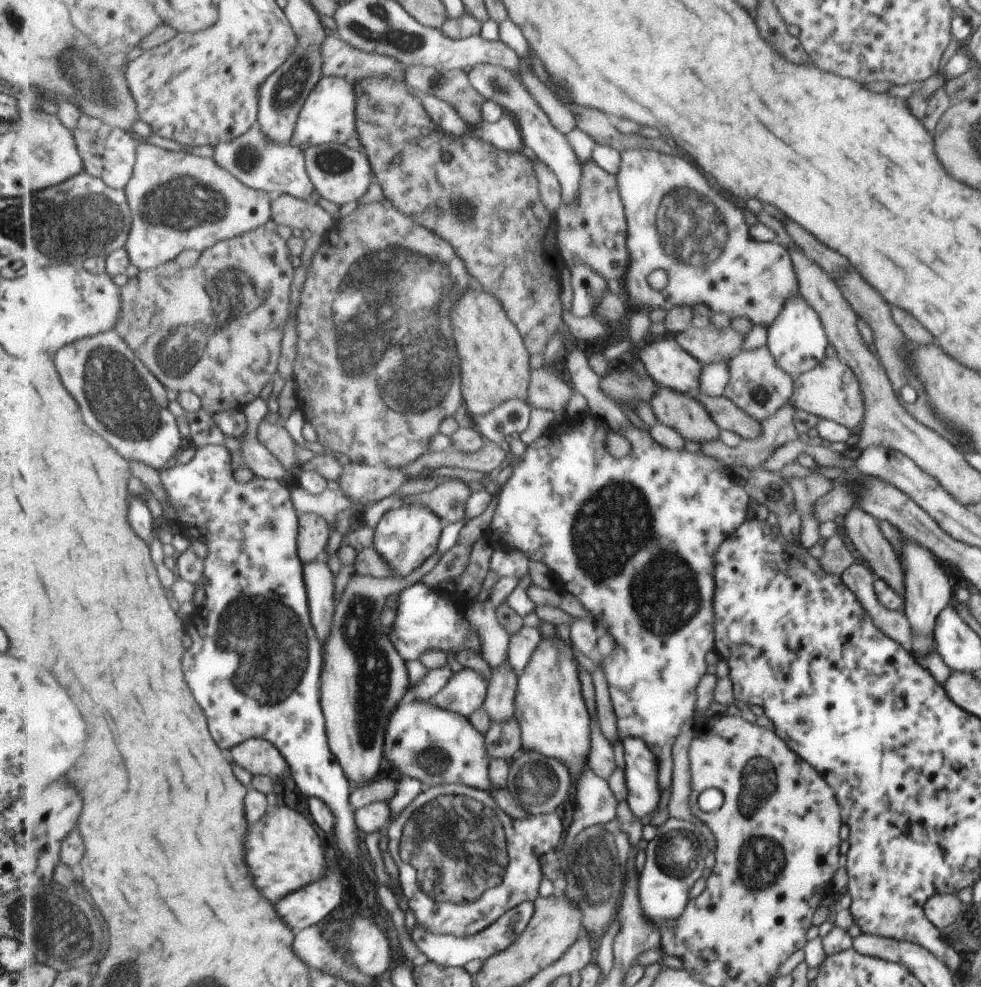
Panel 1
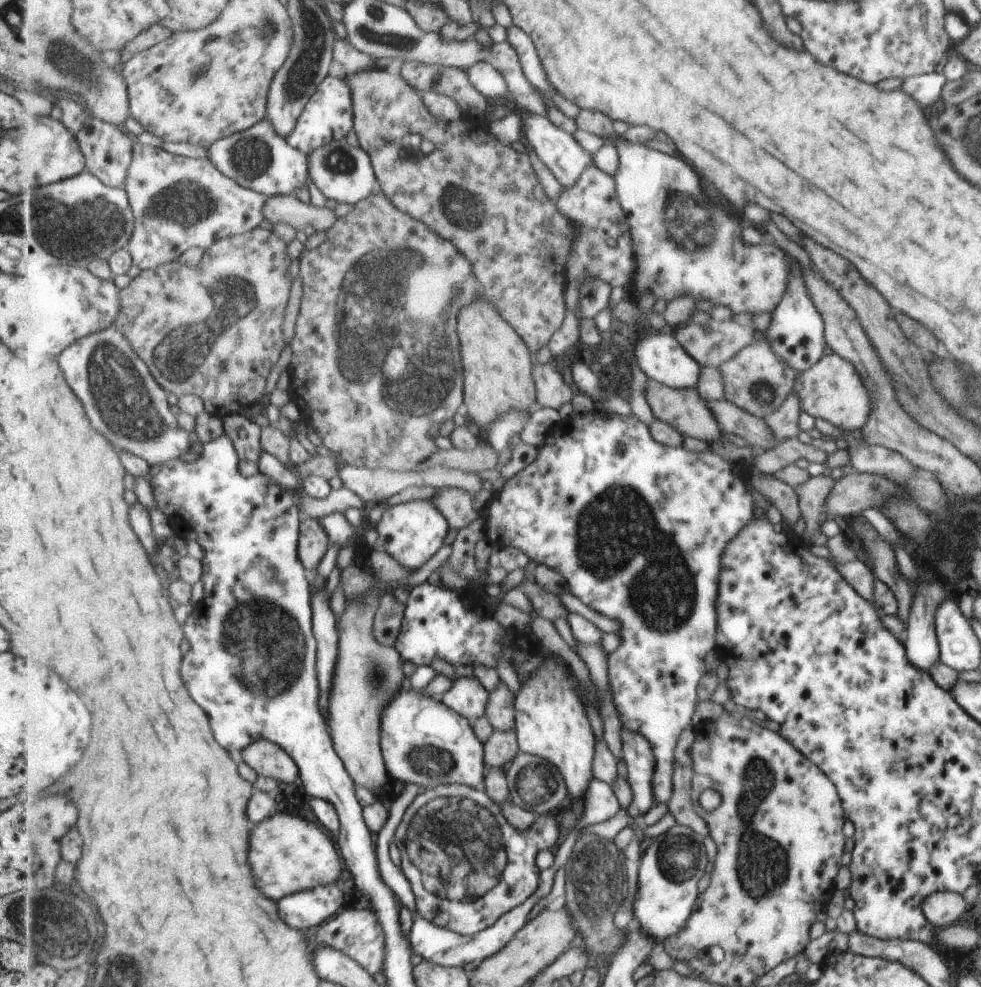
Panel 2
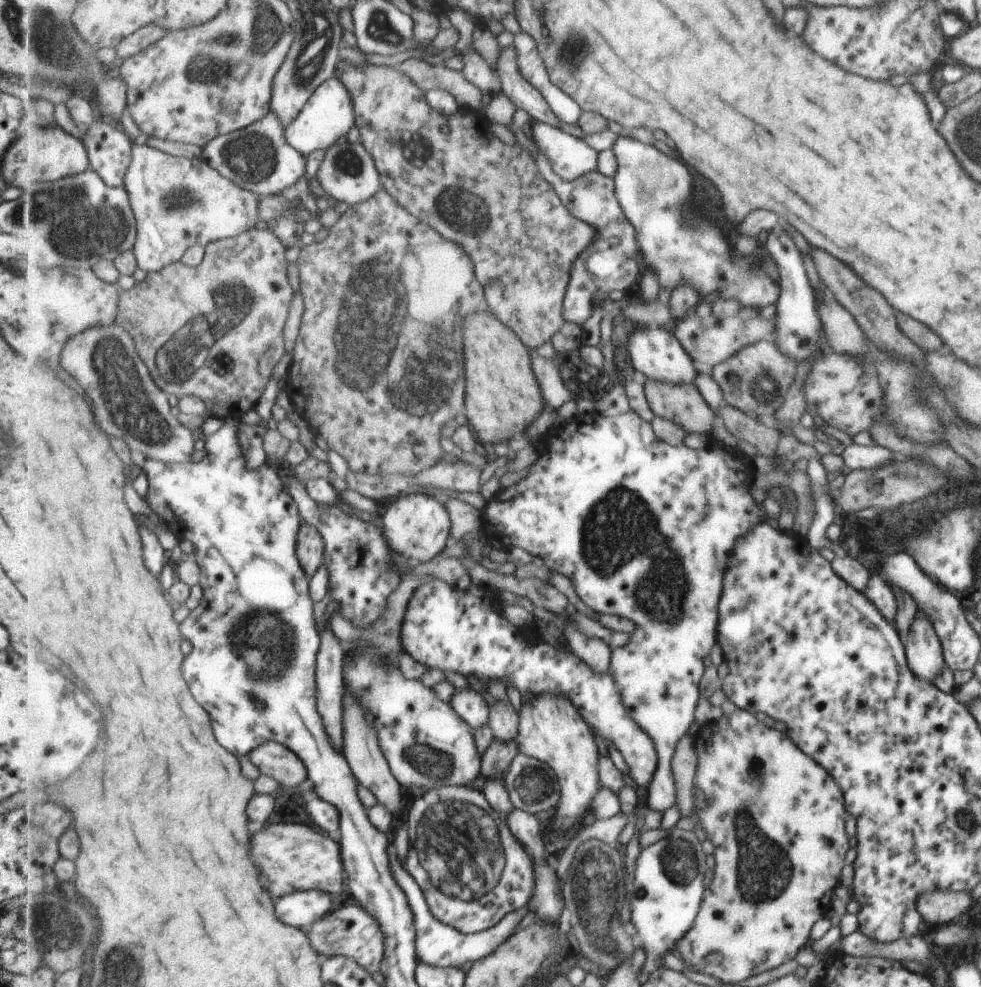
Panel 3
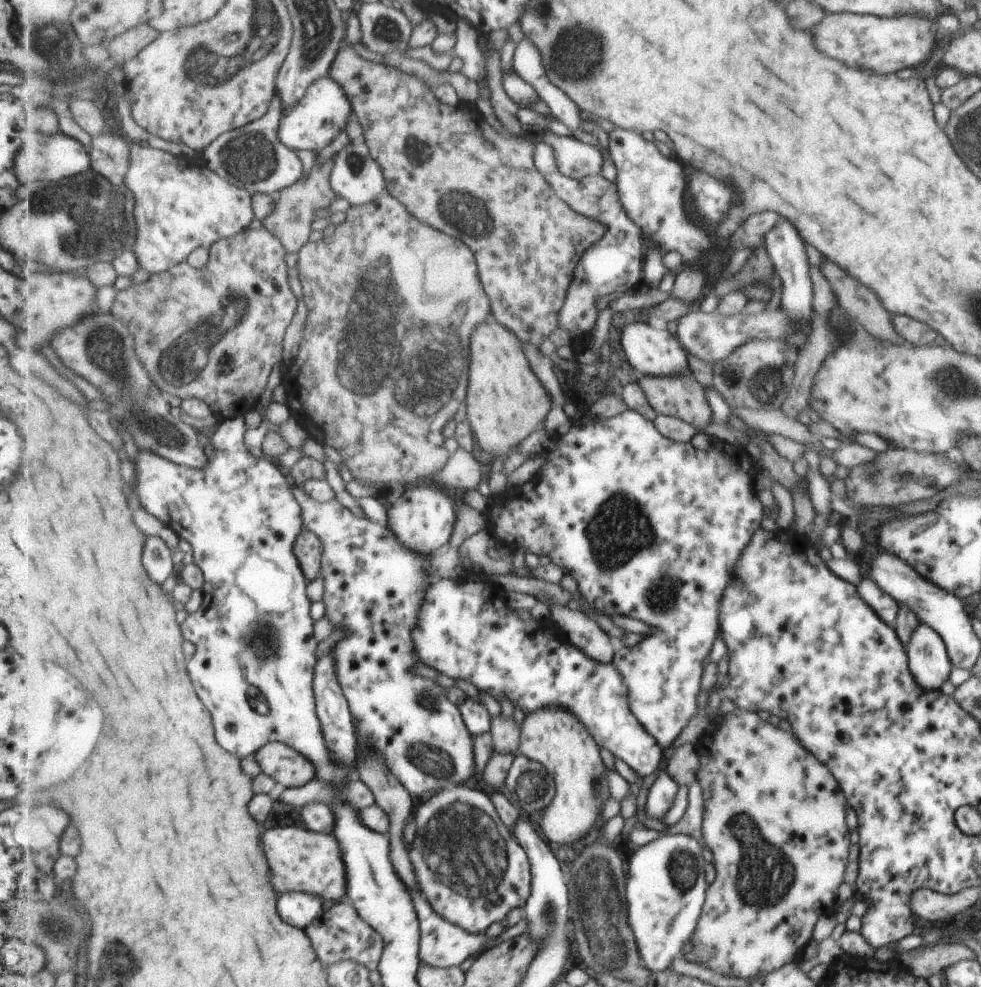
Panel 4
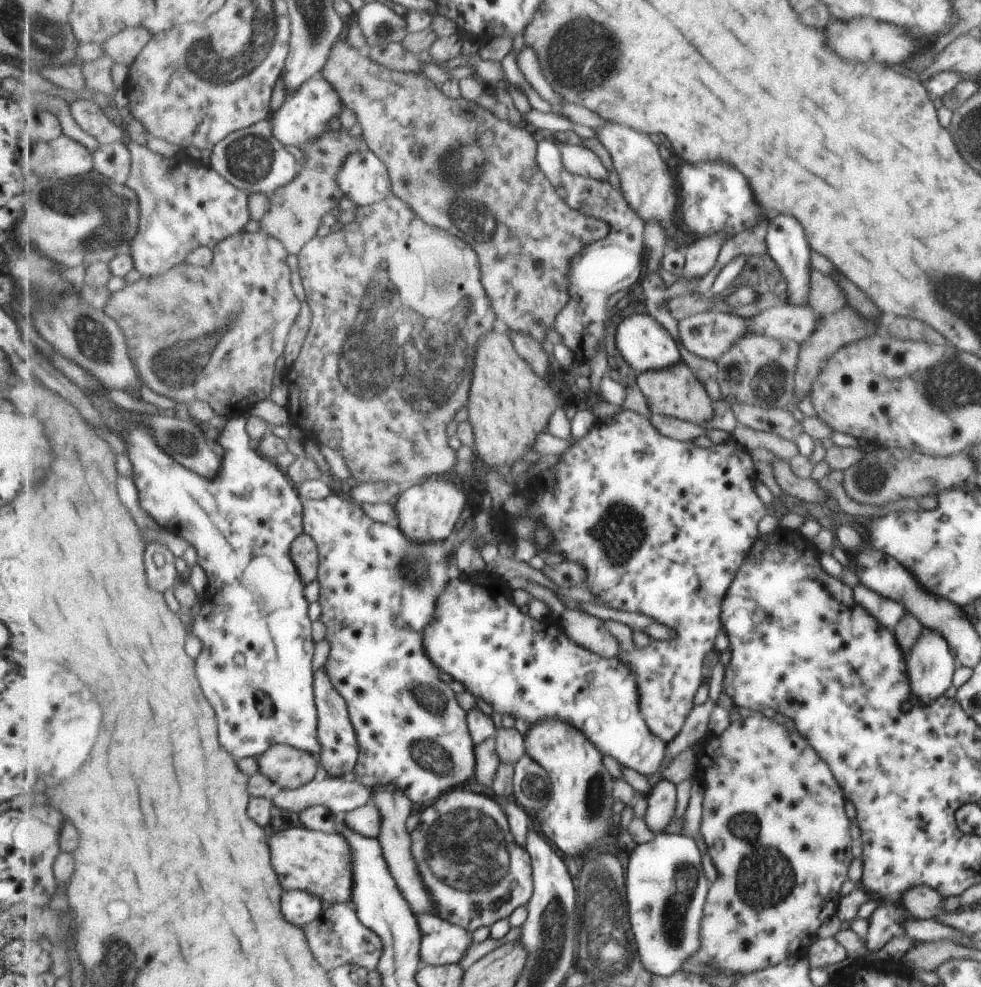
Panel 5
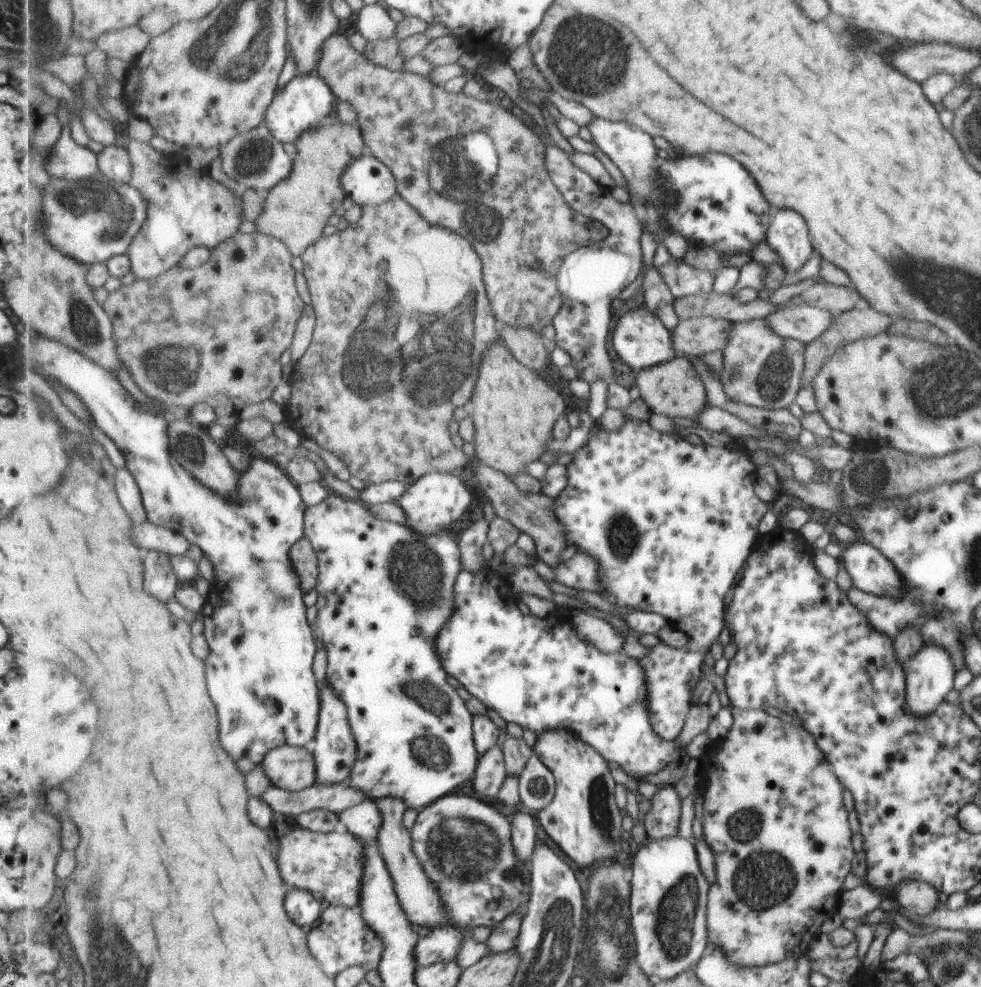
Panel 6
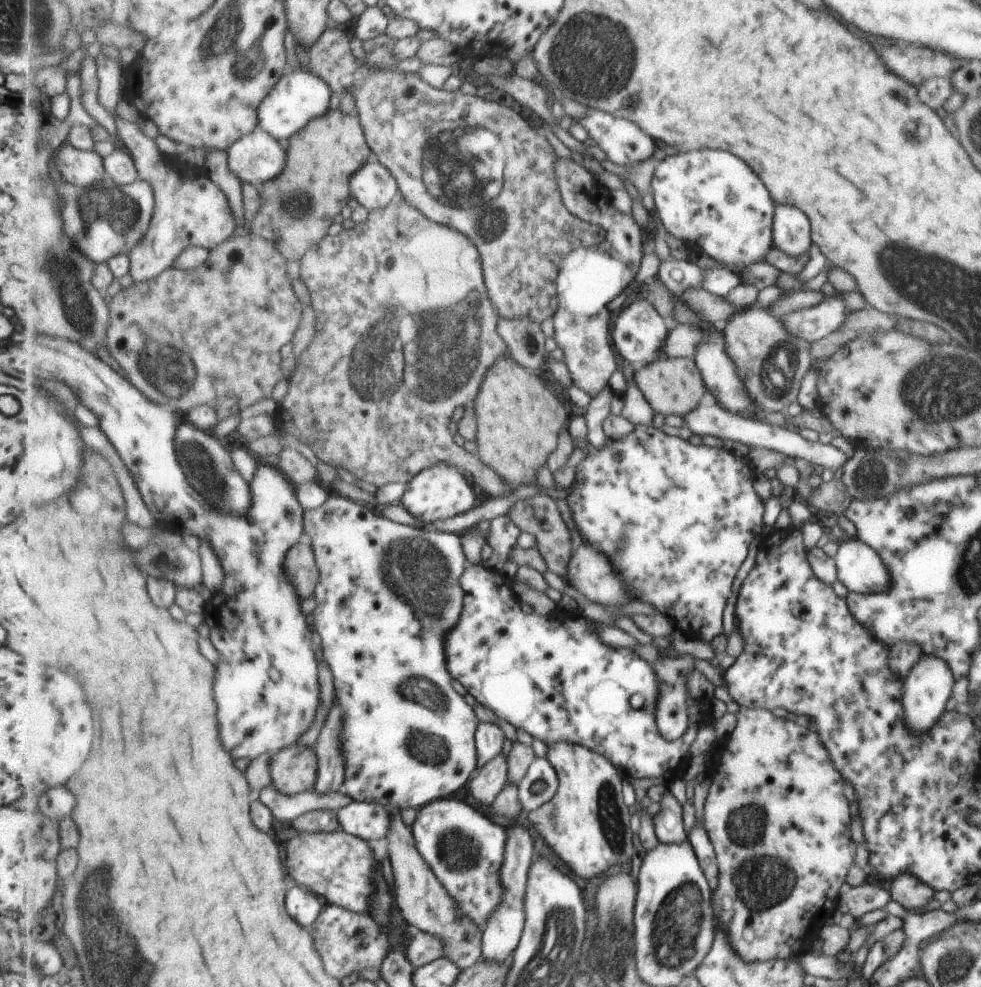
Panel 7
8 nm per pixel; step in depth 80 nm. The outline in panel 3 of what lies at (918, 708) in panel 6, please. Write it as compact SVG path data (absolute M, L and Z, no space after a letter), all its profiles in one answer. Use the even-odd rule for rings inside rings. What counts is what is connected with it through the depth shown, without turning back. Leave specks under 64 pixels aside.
M917 611L915 620L905 634L907 666L923 682L933 682L946 667L943 659L942 644L937 638L933 624Z

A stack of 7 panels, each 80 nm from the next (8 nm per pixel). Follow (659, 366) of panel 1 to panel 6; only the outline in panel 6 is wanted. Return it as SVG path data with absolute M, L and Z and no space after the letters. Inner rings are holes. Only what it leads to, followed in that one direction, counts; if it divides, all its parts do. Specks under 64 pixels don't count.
M645 305L620 317L613 332L612 344L619 356L637 372L641 369L665 365L666 362L673 361L678 356L674 347L673 333L663 324L662 319Z

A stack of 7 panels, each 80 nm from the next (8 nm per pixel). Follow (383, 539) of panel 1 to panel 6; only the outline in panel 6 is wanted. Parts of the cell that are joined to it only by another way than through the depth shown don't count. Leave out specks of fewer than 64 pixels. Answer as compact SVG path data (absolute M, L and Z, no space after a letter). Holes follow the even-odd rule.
M435 471L407 487L397 502L405 511L408 521L417 522L415 532L423 537L430 537L437 532L449 530L457 520L465 518L465 512L468 512L473 502L473 494L469 492L469 488L463 484L463 481L460 476L455 476L455 472Z

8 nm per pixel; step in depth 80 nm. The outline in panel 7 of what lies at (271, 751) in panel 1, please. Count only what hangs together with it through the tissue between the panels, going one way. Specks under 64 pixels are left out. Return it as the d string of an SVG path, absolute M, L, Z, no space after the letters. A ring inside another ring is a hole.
M295 742L270 760L273 785L284 795L313 790L318 780L318 758L313 747Z

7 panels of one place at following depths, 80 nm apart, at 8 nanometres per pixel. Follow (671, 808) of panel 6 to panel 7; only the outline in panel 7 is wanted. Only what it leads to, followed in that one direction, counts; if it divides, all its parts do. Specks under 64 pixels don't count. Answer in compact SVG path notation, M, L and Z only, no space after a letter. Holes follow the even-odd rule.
M666 791L660 800L661 810L652 817L656 838L661 843L682 843L687 840L681 802Z

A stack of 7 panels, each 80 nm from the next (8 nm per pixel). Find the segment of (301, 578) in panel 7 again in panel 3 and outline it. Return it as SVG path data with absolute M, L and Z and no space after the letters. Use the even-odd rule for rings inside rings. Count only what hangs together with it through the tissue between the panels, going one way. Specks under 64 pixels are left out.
M303 521L298 536L298 557L303 570L306 570L309 576L313 576L319 570L319 566L325 563L325 553L326 542L319 529L307 521Z

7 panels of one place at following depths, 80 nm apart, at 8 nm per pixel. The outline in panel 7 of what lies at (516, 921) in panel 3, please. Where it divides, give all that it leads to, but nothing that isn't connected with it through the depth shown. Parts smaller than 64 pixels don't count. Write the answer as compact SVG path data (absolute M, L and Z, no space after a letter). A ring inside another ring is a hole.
M409 927L408 930L414 936L407 946L407 956L415 968L446 956L446 942L439 935L426 933L415 927Z

